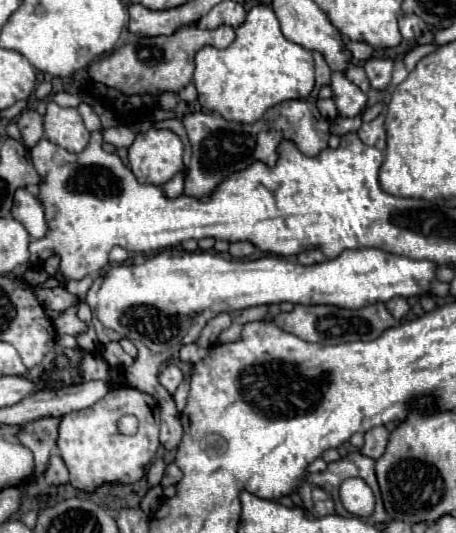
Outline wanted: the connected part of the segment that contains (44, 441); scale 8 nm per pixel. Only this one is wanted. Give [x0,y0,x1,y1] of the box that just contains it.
[18,419,58,475]

